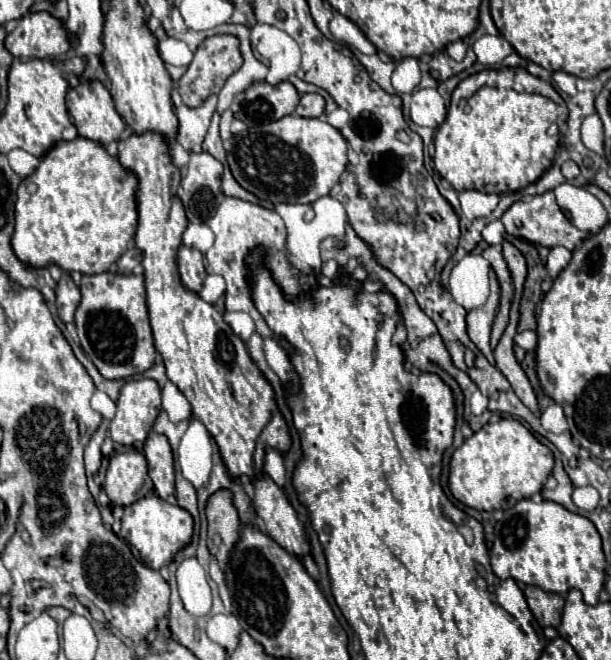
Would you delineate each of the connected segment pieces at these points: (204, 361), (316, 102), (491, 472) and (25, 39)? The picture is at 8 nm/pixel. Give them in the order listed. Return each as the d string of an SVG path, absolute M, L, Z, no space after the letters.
M154 132L142 136L132 134L118 142L118 152L122 168L138 178L138 228L134 240L142 250L154 346L164 360L166 376L188 398L192 416L196 416L216 440L228 474L232 478L248 476L254 482L264 470L268 448L284 454L292 446L288 424L276 404L274 390L246 352L244 342L226 324L224 314L216 306L200 300L196 292L186 290L180 282L176 252L182 244L182 232L188 220L176 196L180 170L172 164L168 144Z
M302 94L300 102L296 106L298 116L306 118L318 118L324 112L324 98L320 94Z
M502 418L474 432L450 458L448 488L452 496L476 510L512 508L522 498L540 492L554 466L552 452L514 418Z
M28 12L6 36L4 46L14 58L60 58L70 52L66 28L48 12Z

